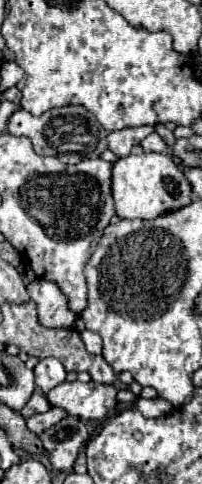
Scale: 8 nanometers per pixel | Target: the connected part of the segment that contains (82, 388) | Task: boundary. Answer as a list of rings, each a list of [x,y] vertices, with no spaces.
[[[65,381],[45,397],[49,405],[61,407],[65,413],[81,417],[81,419],[103,419],[117,405],[117,389],[115,385],[99,385],[99,383],[81,383],[81,381]]]

